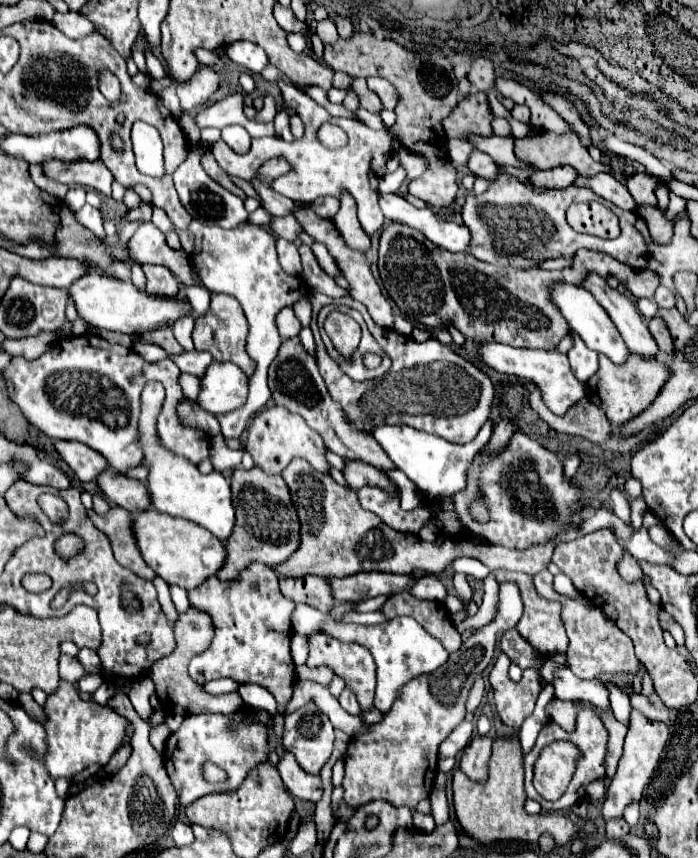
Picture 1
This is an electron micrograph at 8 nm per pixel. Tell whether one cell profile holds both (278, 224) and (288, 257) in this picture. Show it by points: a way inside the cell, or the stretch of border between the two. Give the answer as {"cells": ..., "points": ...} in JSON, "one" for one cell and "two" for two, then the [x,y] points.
{"cells":"two","points":[[277,238],[288,239],[289,241],[295,242]]}

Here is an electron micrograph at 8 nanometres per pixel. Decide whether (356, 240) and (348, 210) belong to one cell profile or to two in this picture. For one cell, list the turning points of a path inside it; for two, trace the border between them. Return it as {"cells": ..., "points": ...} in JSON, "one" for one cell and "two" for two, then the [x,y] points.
{"cells":"one","points":[[348,225]]}

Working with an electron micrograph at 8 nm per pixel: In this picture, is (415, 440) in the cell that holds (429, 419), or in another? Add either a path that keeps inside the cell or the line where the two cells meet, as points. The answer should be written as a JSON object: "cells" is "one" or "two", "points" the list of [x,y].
{"cells":"two","points":[[379,426],[382,424],[406,425],[419,431],[426,431],[428,434],[439,435],[443,439],[448,439],[451,443],[461,444]]}

